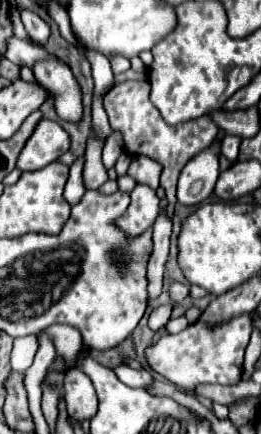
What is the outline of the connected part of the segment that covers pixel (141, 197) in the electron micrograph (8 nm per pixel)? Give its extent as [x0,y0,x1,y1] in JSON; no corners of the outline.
[117,184,159,236]

